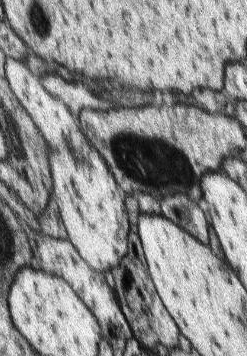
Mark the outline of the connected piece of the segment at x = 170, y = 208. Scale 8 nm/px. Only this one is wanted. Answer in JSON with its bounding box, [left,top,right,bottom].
[160,193,209,245]

